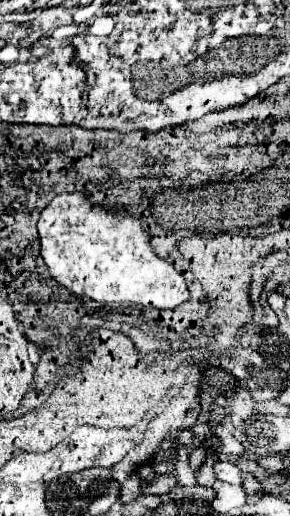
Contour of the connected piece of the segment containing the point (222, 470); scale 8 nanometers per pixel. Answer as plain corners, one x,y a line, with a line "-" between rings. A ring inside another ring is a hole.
217,462
213,468
215,468
215,474
217,474
219,480
231,482
231,484
243,484
243,472
241,472
241,468
237,468
235,464

